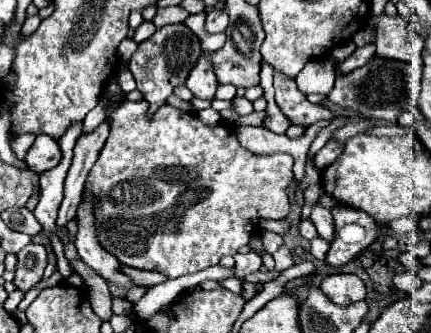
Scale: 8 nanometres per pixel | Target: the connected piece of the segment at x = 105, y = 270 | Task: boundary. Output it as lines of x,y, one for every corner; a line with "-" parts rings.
88,194
84,196
80,208
78,208
78,236
76,236
76,250
84,264
88,264
98,276
102,276
108,284
118,288
132,288
134,280
122,272
122,264
94,238
94,218
90,218
90,206
94,204
94,198

